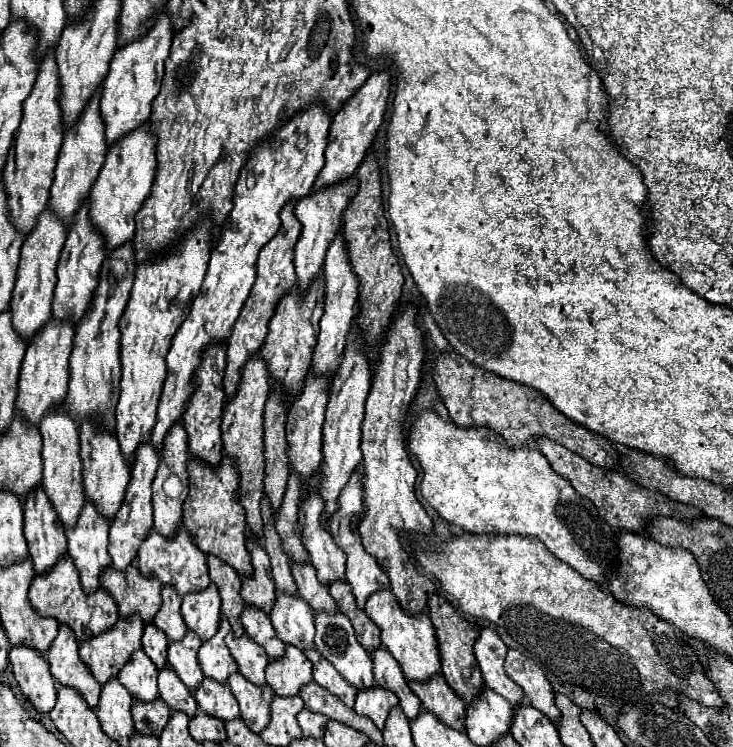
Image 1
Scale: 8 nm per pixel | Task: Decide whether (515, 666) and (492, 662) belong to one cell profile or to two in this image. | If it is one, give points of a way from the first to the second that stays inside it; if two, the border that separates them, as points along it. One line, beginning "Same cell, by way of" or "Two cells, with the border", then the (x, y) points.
Two cells, with the border (509, 649), (503, 667), (506, 674), (524, 691), (523, 697), (525, 701)

